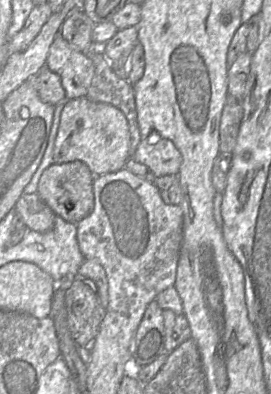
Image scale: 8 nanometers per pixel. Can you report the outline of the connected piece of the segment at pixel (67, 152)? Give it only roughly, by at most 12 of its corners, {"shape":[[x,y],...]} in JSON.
{"shape":[[86,97],[61,113],[53,163],[95,176],[130,159],[128,122]]}

